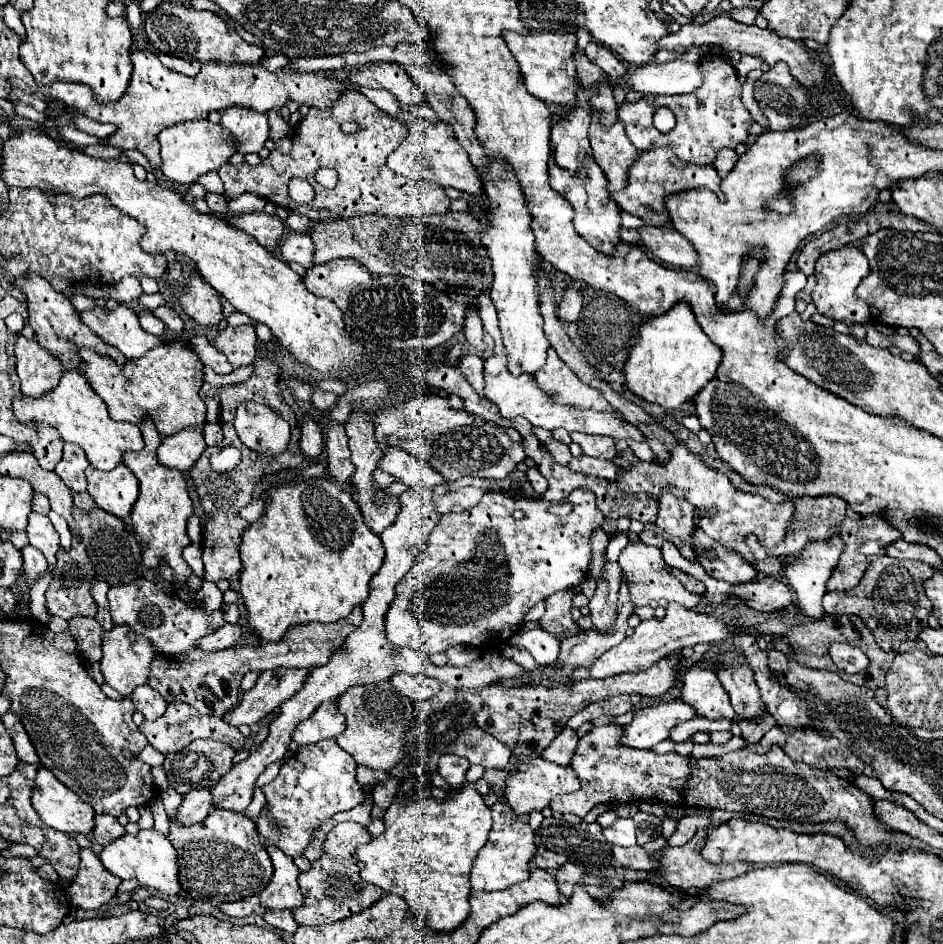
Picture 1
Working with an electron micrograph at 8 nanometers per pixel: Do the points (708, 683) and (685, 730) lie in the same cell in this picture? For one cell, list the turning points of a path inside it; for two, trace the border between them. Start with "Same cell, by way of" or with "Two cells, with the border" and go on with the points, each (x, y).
Two cells, with the border (699, 716), (701, 716), (701, 718), (708, 718), (713, 720), (718, 720), (721, 718), (728, 718), (734, 720)

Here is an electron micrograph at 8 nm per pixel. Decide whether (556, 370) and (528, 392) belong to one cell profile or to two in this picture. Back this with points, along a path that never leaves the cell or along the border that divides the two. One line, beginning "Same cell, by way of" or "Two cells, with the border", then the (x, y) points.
Two cells, with the border (533, 374), (537, 386), (544, 393), (547, 393), (551, 400), (559, 404), (599, 412), (612, 412), (621, 417)

